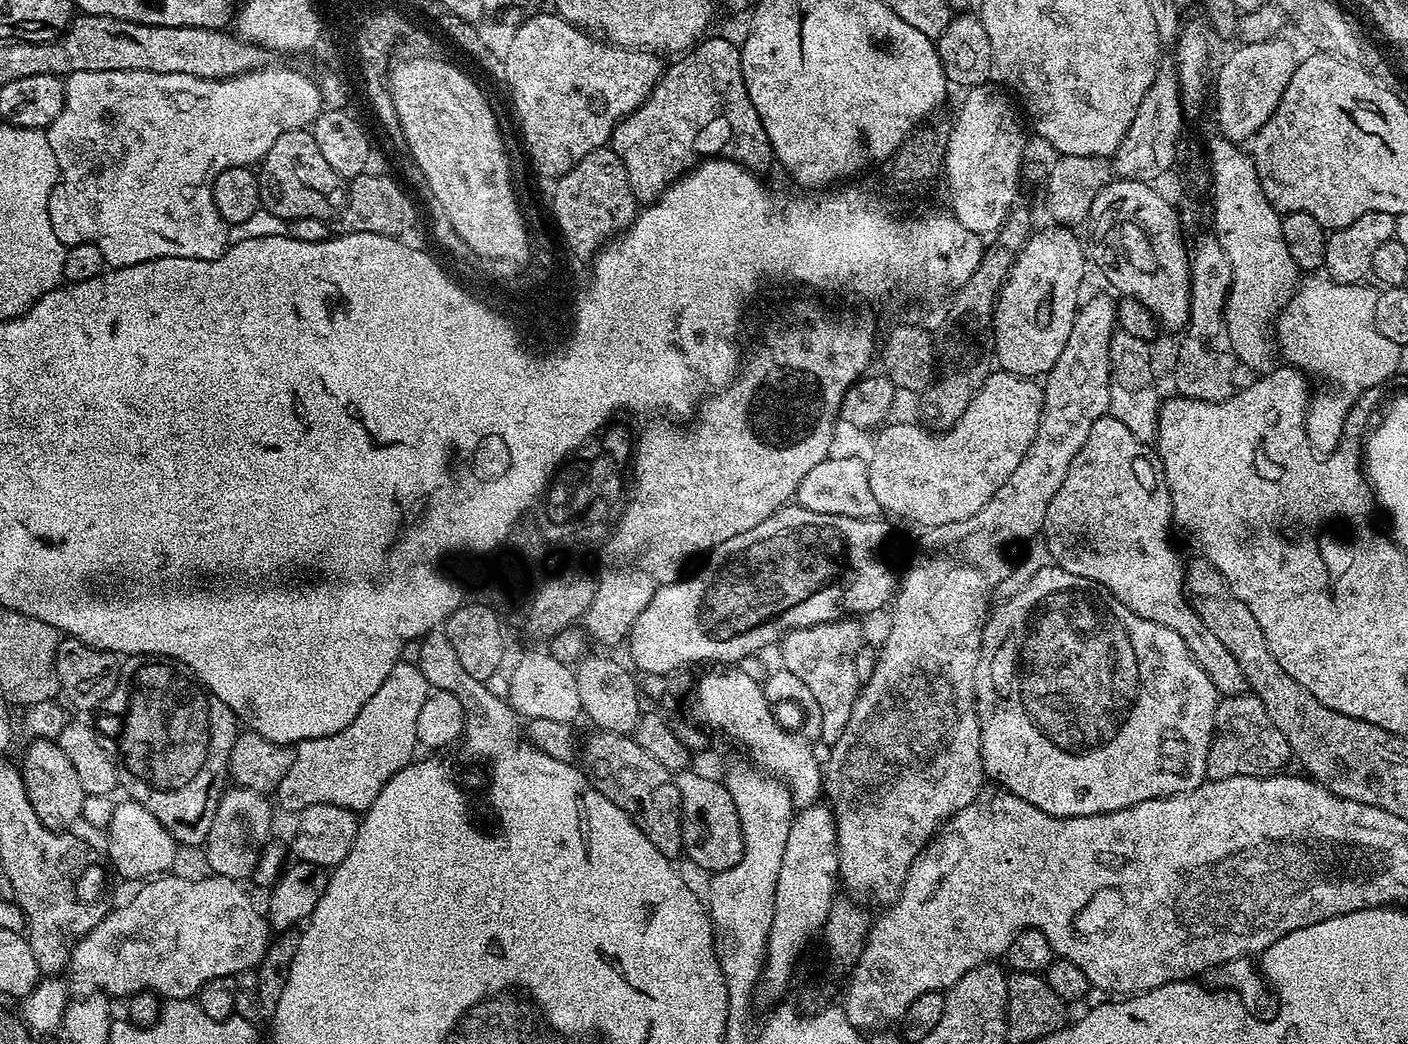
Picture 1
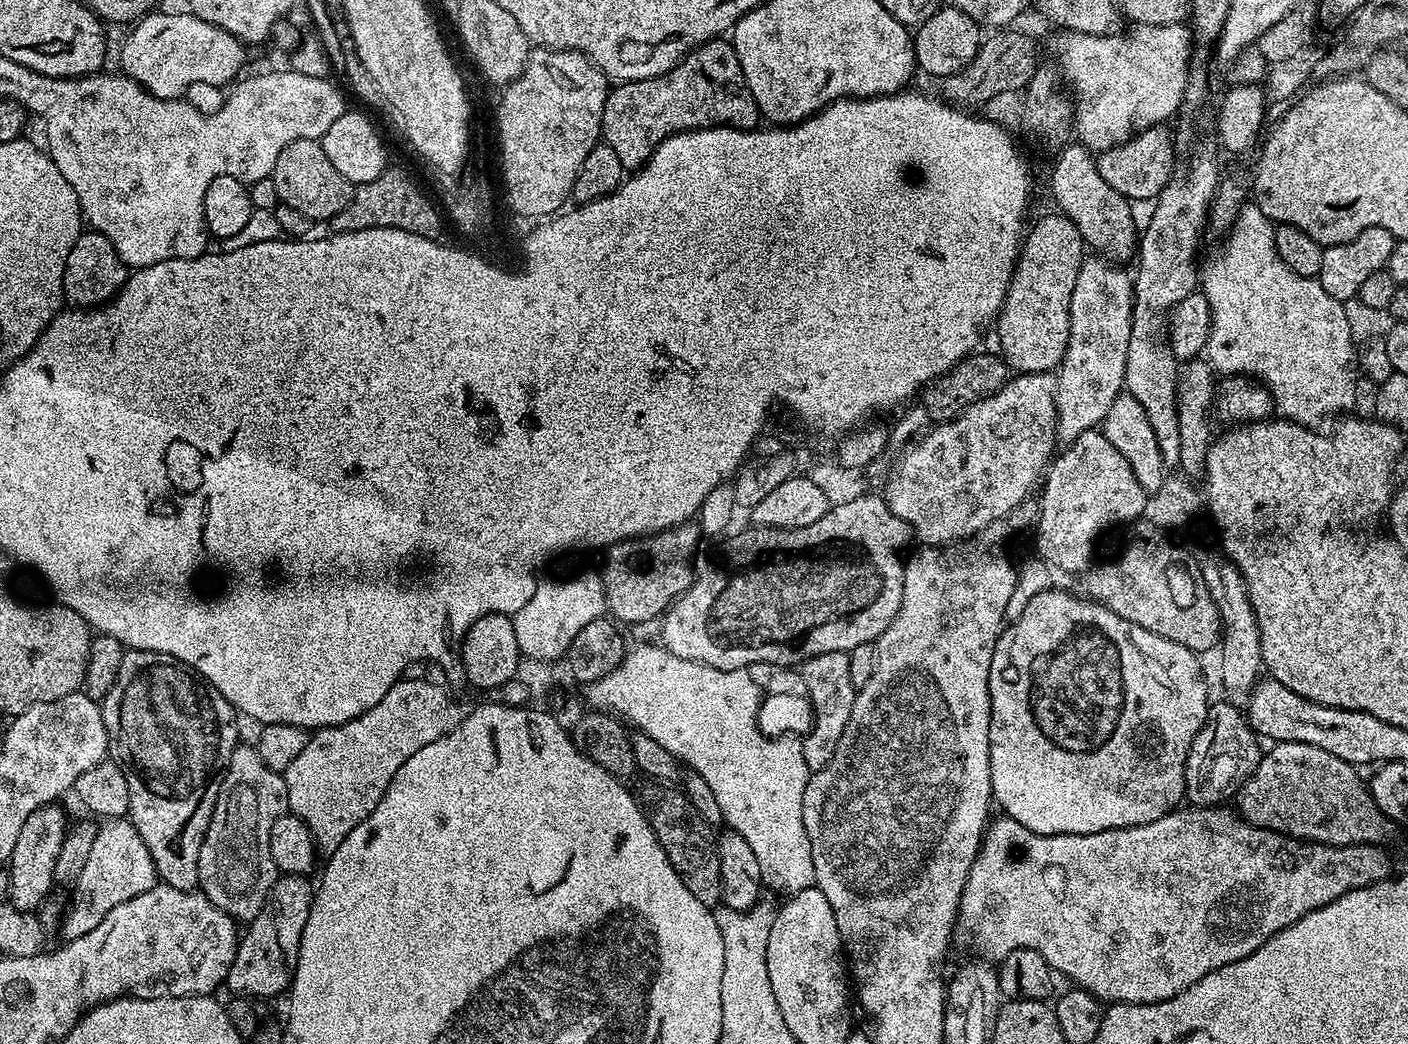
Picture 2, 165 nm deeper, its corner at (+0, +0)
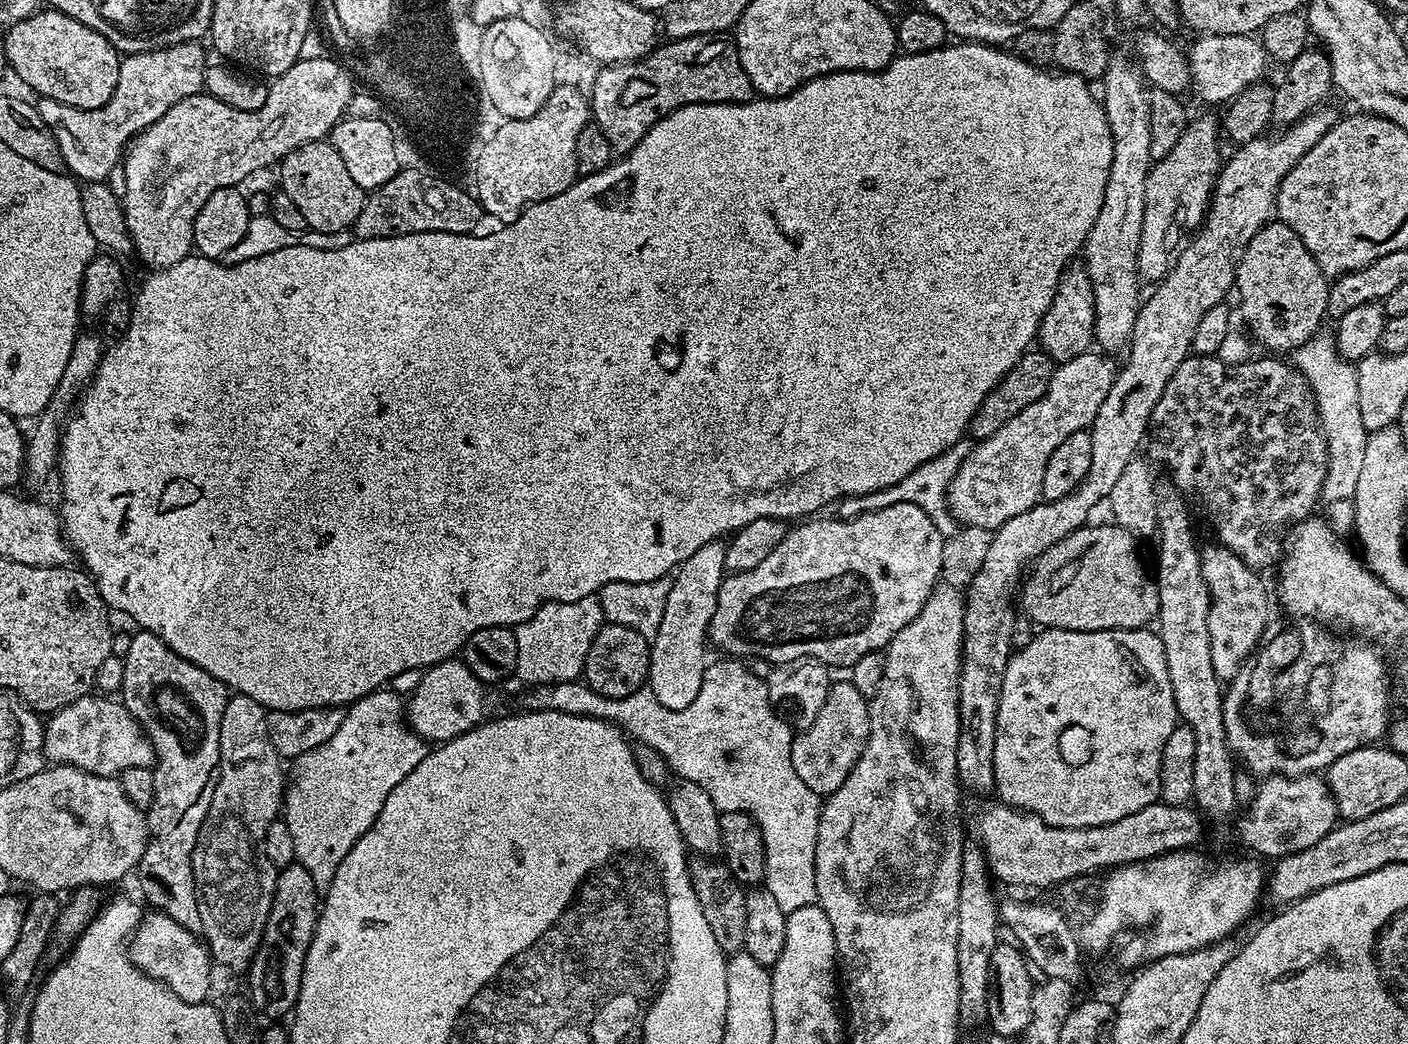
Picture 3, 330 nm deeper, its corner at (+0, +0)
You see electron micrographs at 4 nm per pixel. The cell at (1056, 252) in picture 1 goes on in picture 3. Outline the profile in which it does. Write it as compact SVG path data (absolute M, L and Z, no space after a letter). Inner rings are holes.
M1073 262L1060 275L1060 285L1044 317L1038 322L1039 347L1054 362L1063 362L1070 358L1078 358L1078 354L1089 351L1093 347L1096 331L1094 330L1094 290L1090 286L1088 271L1083 263Z

